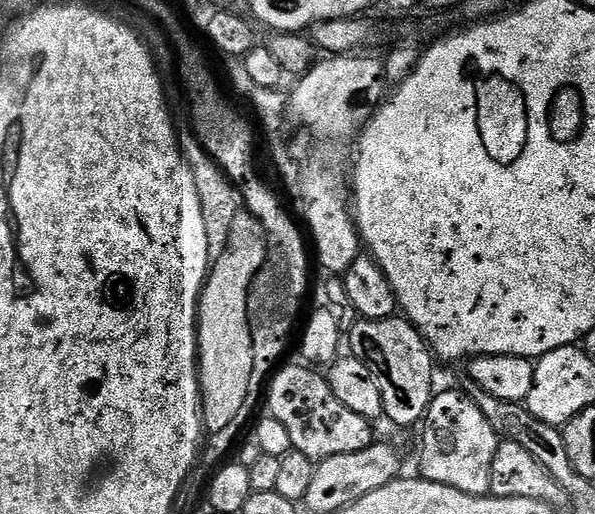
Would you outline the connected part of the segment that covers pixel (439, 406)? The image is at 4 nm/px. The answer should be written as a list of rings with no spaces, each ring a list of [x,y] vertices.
[[[445,390],[434,393],[433,401],[423,419],[425,431],[421,434],[421,471],[420,477],[427,482],[443,484],[459,492],[467,492],[476,498],[484,498],[491,488],[491,464],[495,460],[499,436],[483,412],[470,400],[468,393]]]

